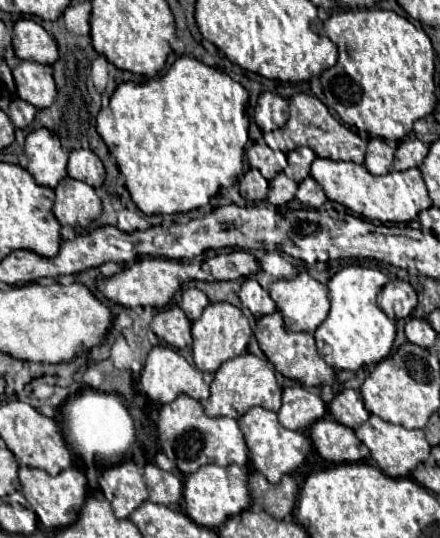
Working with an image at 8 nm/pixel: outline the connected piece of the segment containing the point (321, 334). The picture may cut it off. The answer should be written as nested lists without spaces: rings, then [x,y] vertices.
[[[345,267],[329,279],[327,289],[331,311],[315,331],[317,351],[327,365],[335,369],[357,371],[361,367],[383,361],[391,353],[395,341],[395,325],[377,305],[377,295],[387,285],[387,281],[387,275],[383,275],[379,269],[365,267]]]

